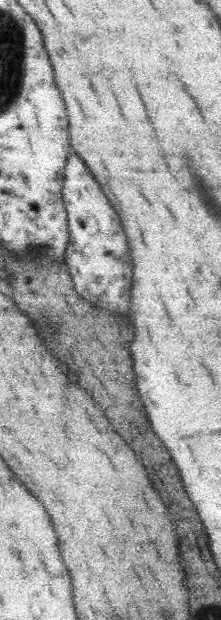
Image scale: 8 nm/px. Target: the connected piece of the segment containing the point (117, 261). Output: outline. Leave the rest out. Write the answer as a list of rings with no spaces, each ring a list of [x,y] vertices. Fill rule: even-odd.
[[[79,155],[70,157],[67,164],[64,199],[70,219],[70,246],[65,260],[77,292],[105,311],[131,317],[133,257],[125,227],[109,197],[103,193],[101,185]]]

